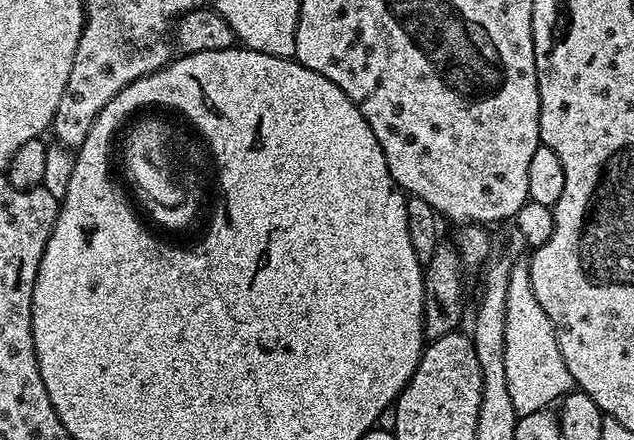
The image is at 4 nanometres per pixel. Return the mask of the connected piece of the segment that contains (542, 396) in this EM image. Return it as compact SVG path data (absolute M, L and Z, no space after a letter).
M516 259L512 263L509 295L505 298L505 379L509 382L513 410L519 416L544 411L551 403L562 401L570 393L567 391L575 388L569 366L565 366L565 358L561 358L553 322L549 322L549 314L541 310L541 302L537 302L537 294L533 294L530 269L526 259Z

